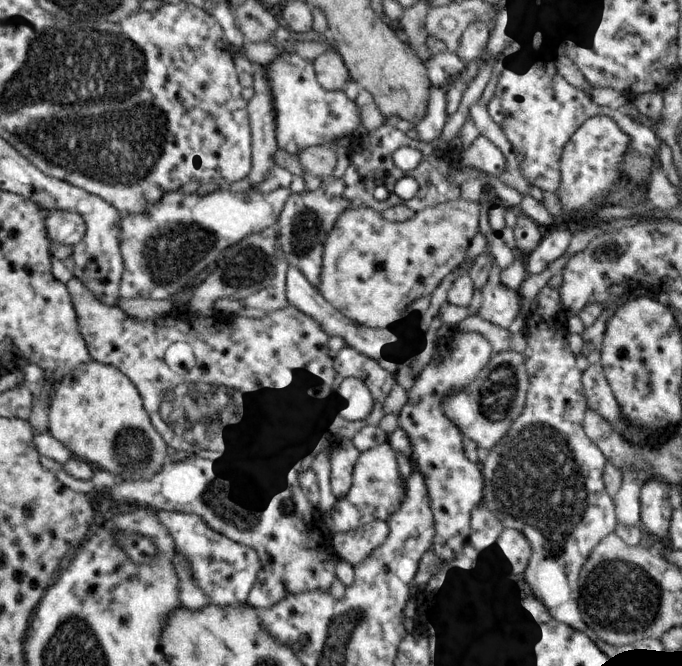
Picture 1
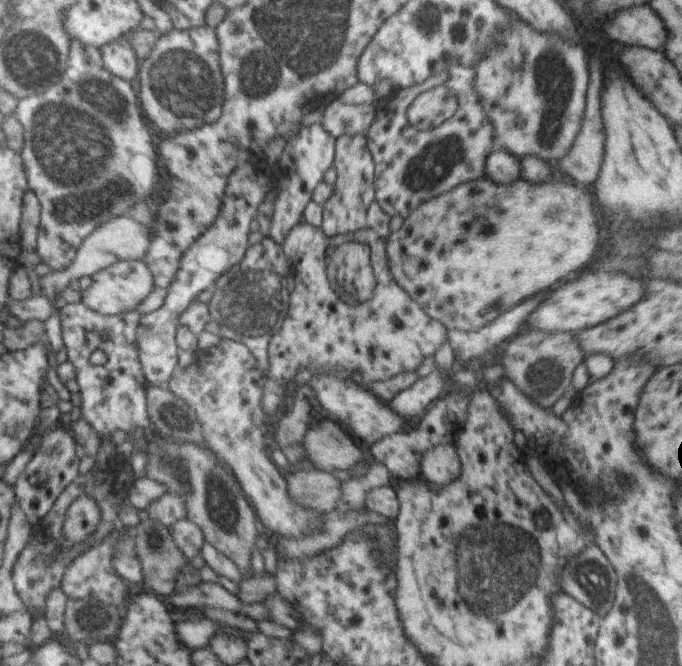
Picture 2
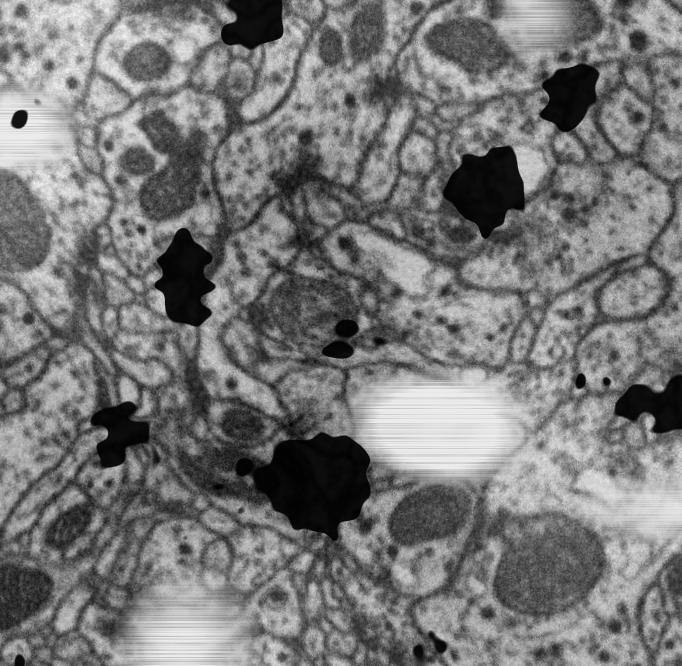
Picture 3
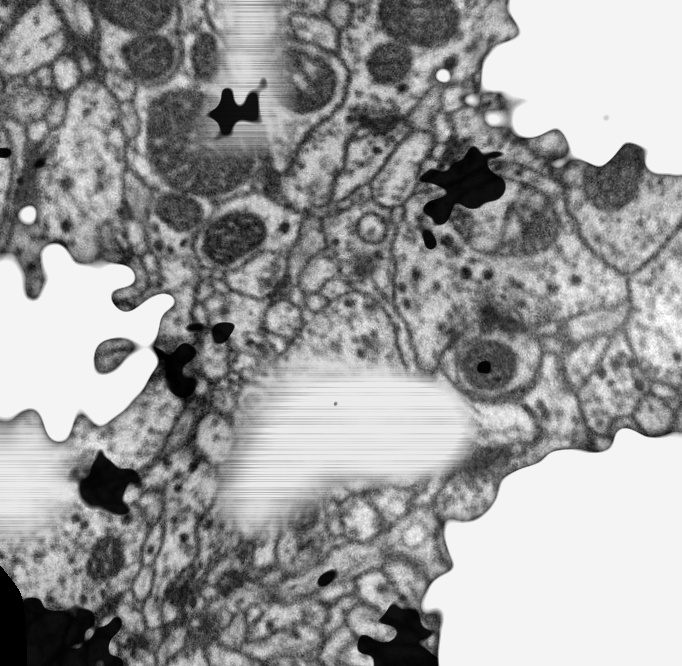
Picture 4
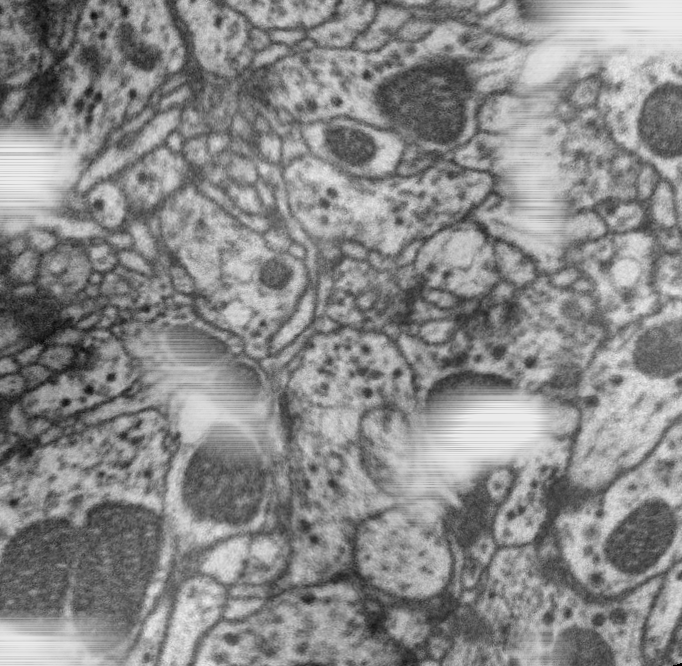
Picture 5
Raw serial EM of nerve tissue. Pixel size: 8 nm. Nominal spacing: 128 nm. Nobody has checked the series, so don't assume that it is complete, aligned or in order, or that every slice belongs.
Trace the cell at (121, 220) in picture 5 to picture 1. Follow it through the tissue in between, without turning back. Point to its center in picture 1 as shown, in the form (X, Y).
(481, 155)

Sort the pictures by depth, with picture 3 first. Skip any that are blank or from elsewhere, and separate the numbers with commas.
3, 2, 4, 1, 5

